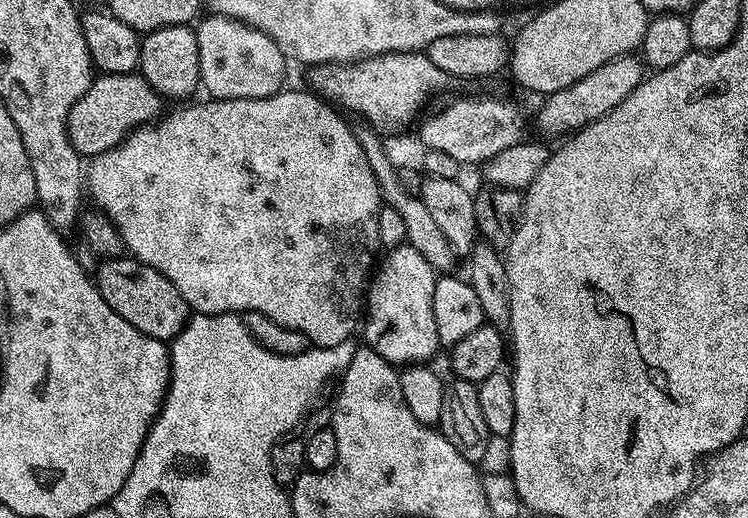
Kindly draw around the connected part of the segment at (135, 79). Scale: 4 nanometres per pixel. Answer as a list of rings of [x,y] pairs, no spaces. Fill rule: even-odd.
[[[105,72],[97,75],[92,84],[74,102],[68,115],[68,137],[74,150],[81,157],[91,158],[106,150],[116,148],[134,129],[161,119],[162,97],[136,72],[114,74]]]

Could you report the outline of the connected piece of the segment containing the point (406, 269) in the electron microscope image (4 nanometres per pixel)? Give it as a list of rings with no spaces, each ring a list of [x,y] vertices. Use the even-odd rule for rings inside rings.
[[[411,246],[393,248],[385,256],[388,257],[384,265],[382,260],[366,288],[366,315],[362,320],[363,343],[393,366],[431,361],[436,348],[441,347],[432,305],[434,286],[438,279],[437,269]]]

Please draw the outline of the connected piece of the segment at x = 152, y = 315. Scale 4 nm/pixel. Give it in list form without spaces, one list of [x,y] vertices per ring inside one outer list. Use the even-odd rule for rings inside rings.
[[[135,258],[104,260],[101,268],[94,272],[96,289],[102,294],[106,306],[114,310],[114,314],[122,314],[134,330],[142,330],[150,338],[158,338],[165,342],[175,340],[190,319],[187,302],[178,294],[178,290],[158,270],[148,264],[142,264]]]

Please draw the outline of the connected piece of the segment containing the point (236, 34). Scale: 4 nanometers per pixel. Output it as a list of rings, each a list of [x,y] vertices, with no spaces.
[[[208,14],[195,29],[200,59],[200,83],[209,97],[218,100],[266,98],[281,91],[284,84],[286,58],[282,50],[262,30],[240,20]]]

